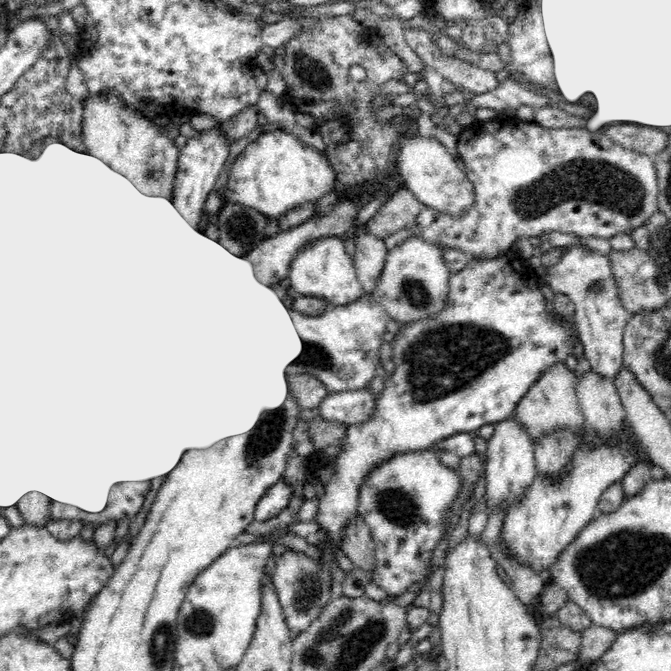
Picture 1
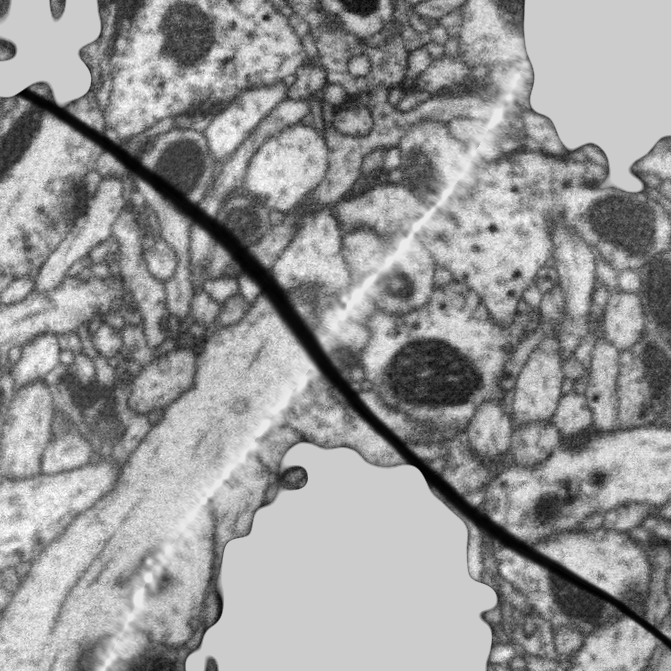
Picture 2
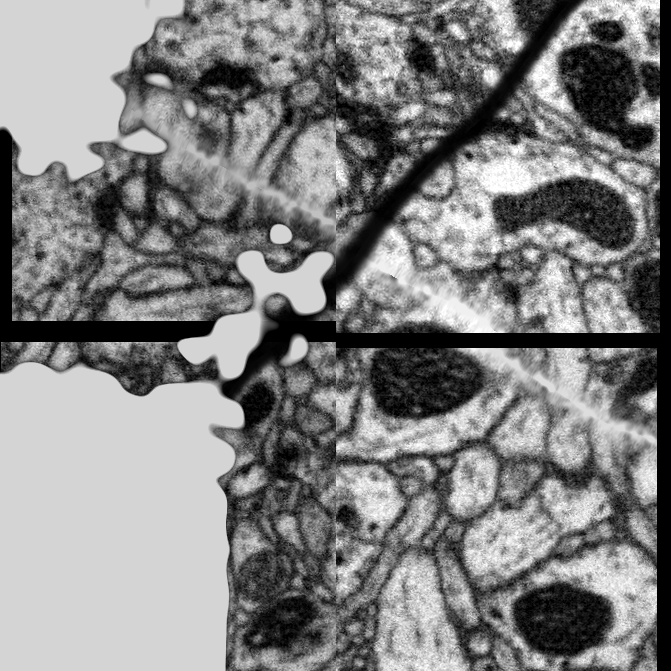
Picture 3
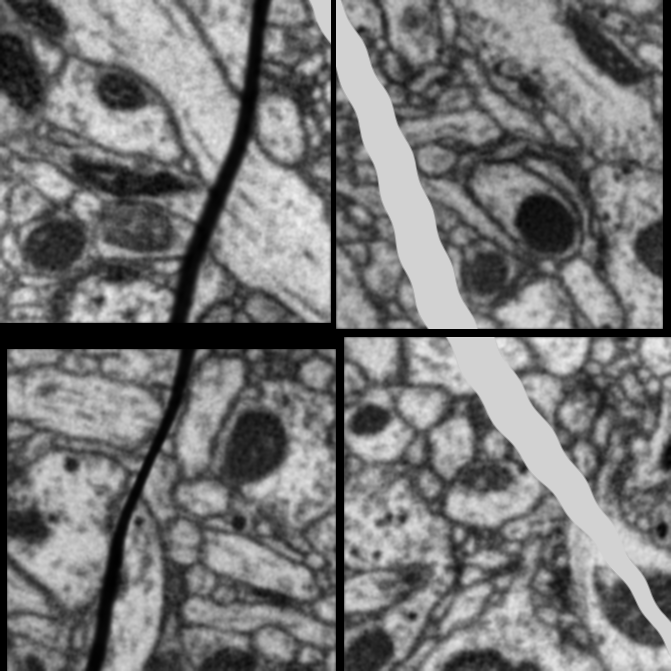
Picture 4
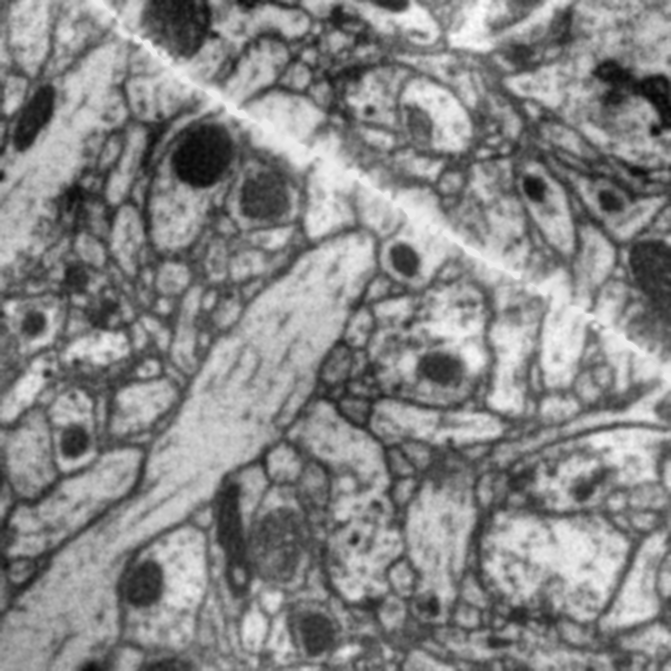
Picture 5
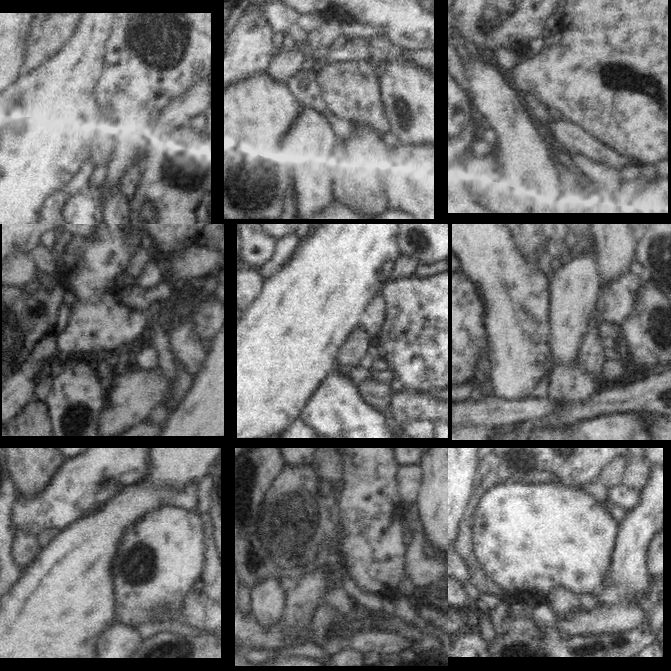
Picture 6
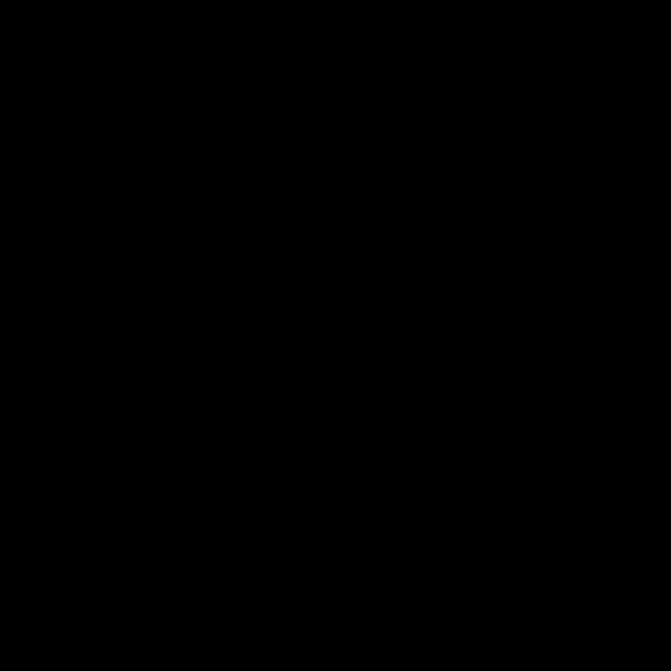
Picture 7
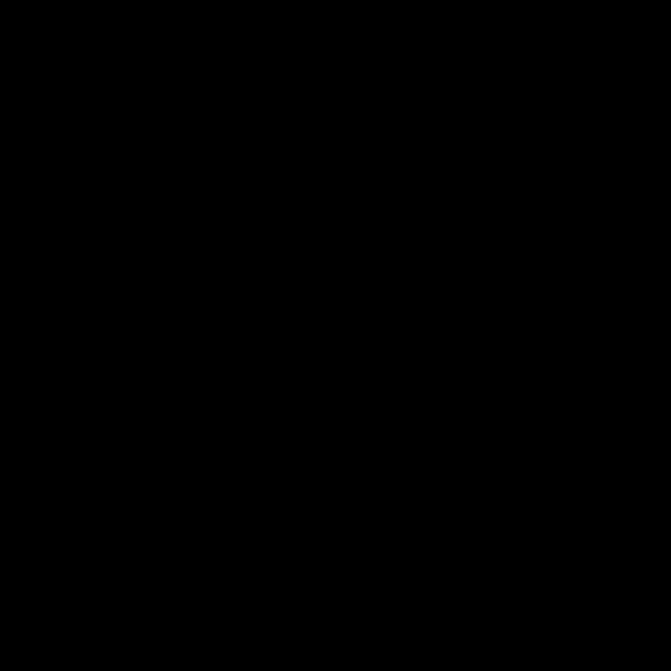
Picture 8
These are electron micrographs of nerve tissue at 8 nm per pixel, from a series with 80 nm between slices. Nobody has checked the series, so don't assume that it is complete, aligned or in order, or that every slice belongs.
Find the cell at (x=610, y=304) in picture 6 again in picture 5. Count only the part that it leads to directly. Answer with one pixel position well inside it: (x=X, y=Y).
(x=615, y=298)

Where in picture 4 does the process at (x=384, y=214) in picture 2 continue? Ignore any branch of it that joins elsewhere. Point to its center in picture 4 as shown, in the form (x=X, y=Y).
(x=450, y=445)

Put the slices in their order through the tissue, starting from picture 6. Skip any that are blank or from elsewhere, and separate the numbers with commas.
6, 5, 4, 2, 3, 1

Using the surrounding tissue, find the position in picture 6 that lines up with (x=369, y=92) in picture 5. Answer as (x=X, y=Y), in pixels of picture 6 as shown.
(x=354, y=90)

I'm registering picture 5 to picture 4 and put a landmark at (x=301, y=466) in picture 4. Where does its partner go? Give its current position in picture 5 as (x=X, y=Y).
(x=454, y=325)

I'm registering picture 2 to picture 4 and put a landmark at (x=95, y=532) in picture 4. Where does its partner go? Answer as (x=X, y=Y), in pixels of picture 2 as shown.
(x=545, y=541)

